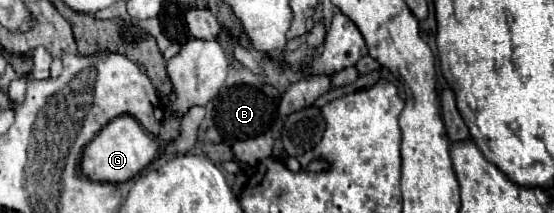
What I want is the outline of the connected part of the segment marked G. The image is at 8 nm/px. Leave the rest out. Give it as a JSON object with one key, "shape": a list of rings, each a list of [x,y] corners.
{"shape":[[[131,115],[117,117],[109,121],[99,135],[85,147],[81,157],[81,173],[93,181],[109,181],[109,183],[123,183],[135,177],[141,169],[145,169],[155,155],[159,153],[161,145],[155,137],[151,137]]]}

